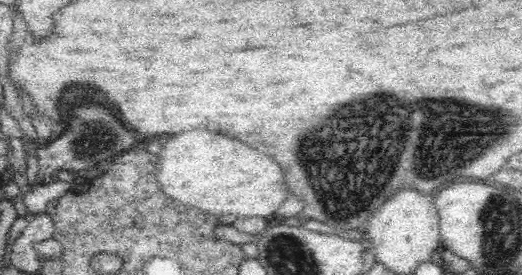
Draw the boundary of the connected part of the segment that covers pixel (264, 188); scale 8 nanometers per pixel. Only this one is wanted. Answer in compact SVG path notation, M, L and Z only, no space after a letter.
M196 129L190 133L178 133L164 145L162 157L159 157L156 177L162 191L171 199L196 212L204 211L215 216L266 217L278 211L280 205L291 193L286 177L274 157L270 157L268 153L256 151L254 147L234 141L230 137L202 131L202 129Z

